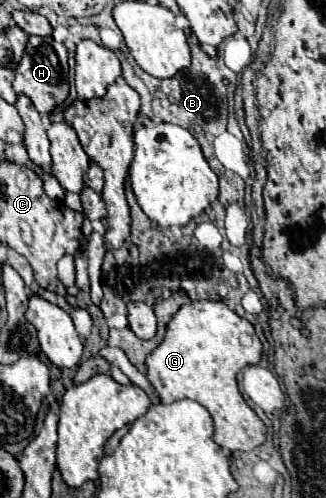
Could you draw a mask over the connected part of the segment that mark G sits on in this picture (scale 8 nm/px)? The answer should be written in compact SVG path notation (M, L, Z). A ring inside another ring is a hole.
M193 301L181 305L179 311L167 323L163 341L145 359L147 367L145 375L149 383L155 387L161 403L173 403L177 399L193 399L199 405L203 405L213 417L215 425L213 441L219 447L229 451L251 451L265 441L265 425L241 397L235 377L239 369L243 369L249 363L259 363L259 359L261 359L261 341L247 319L239 317L223 301Z

